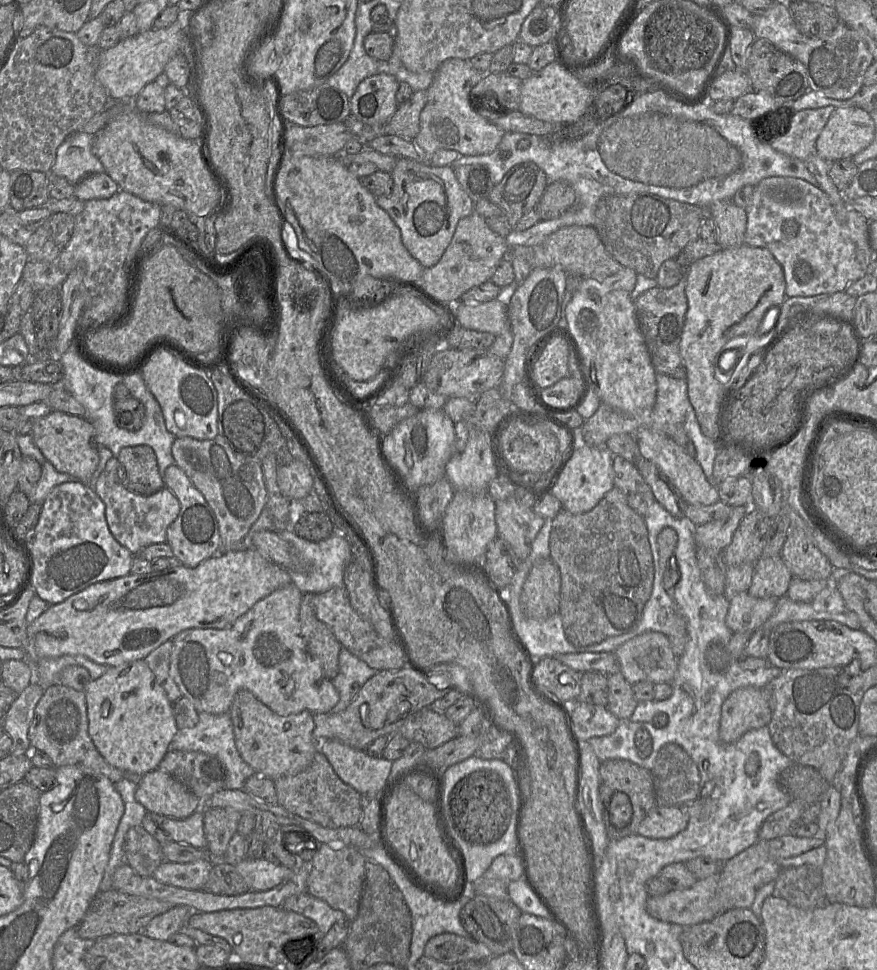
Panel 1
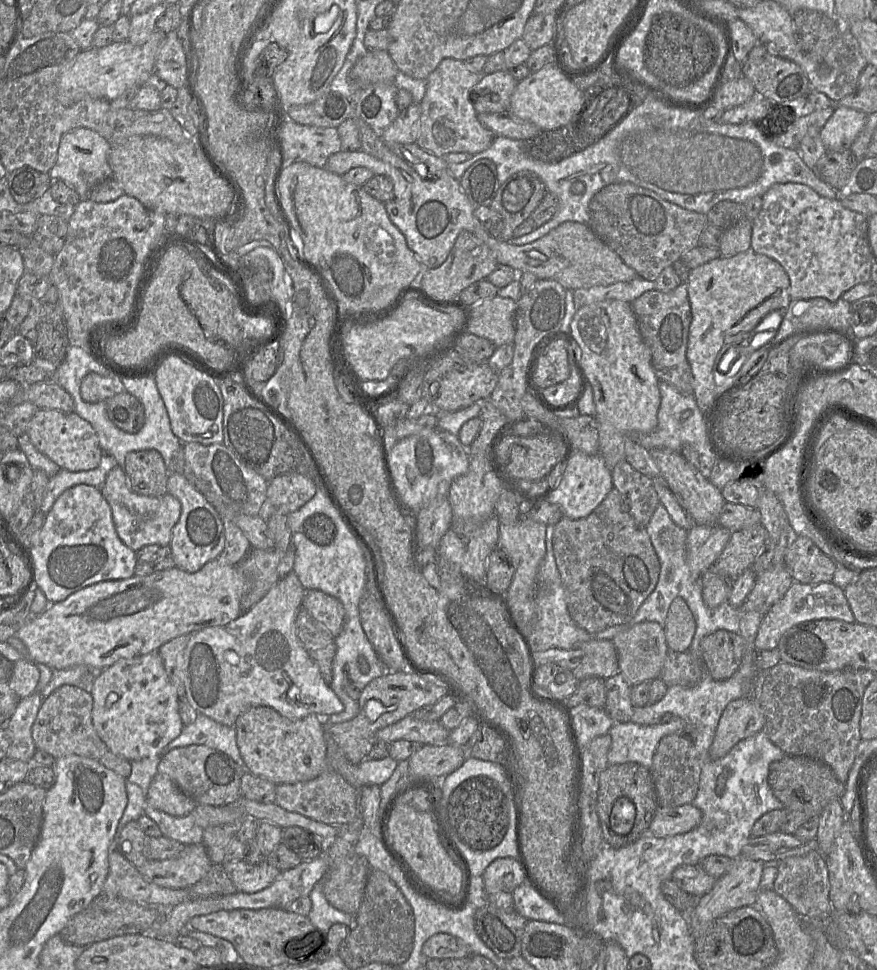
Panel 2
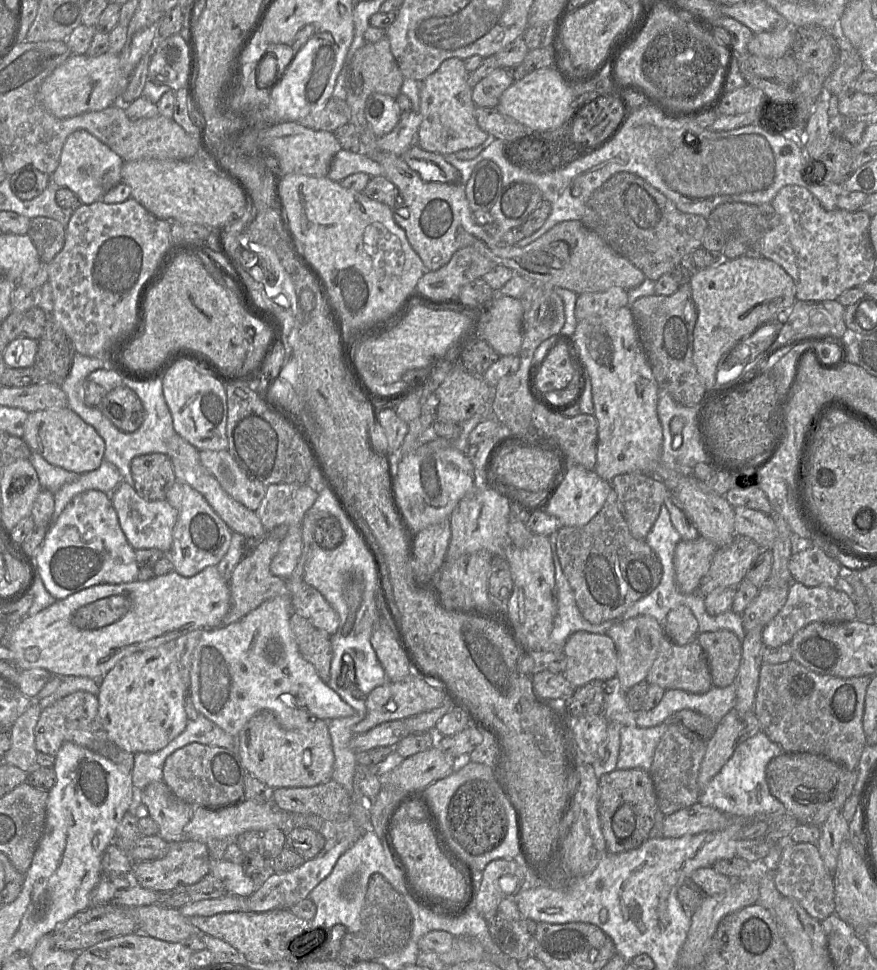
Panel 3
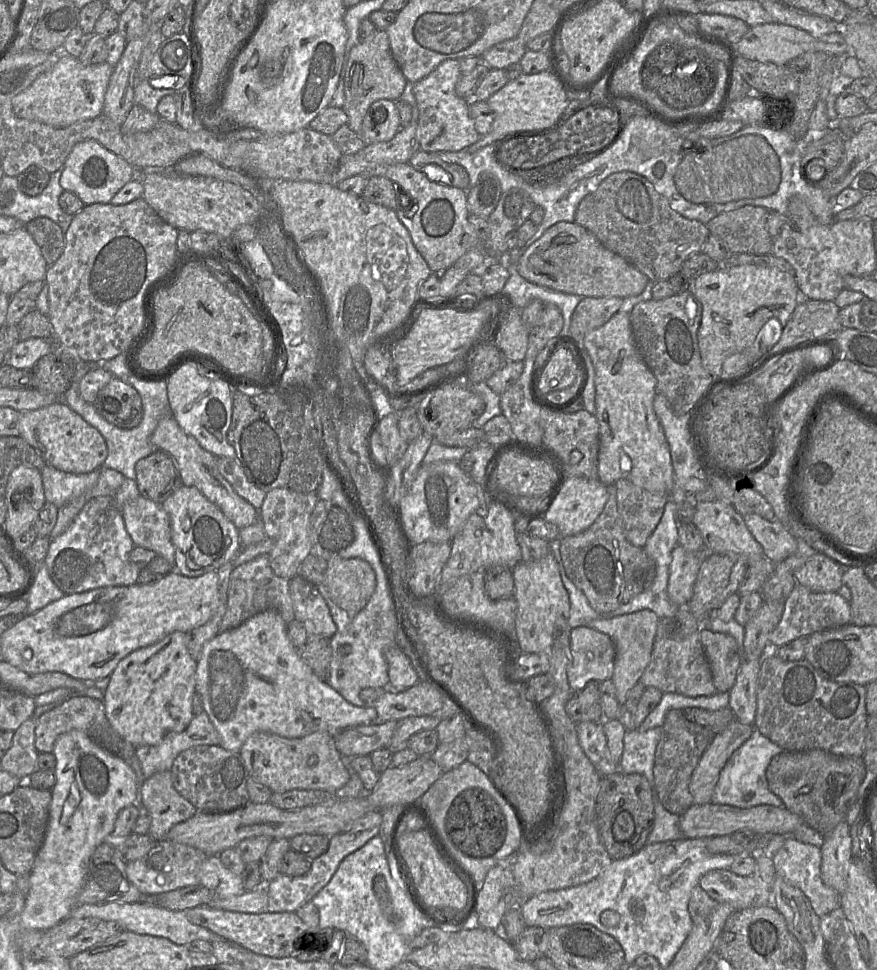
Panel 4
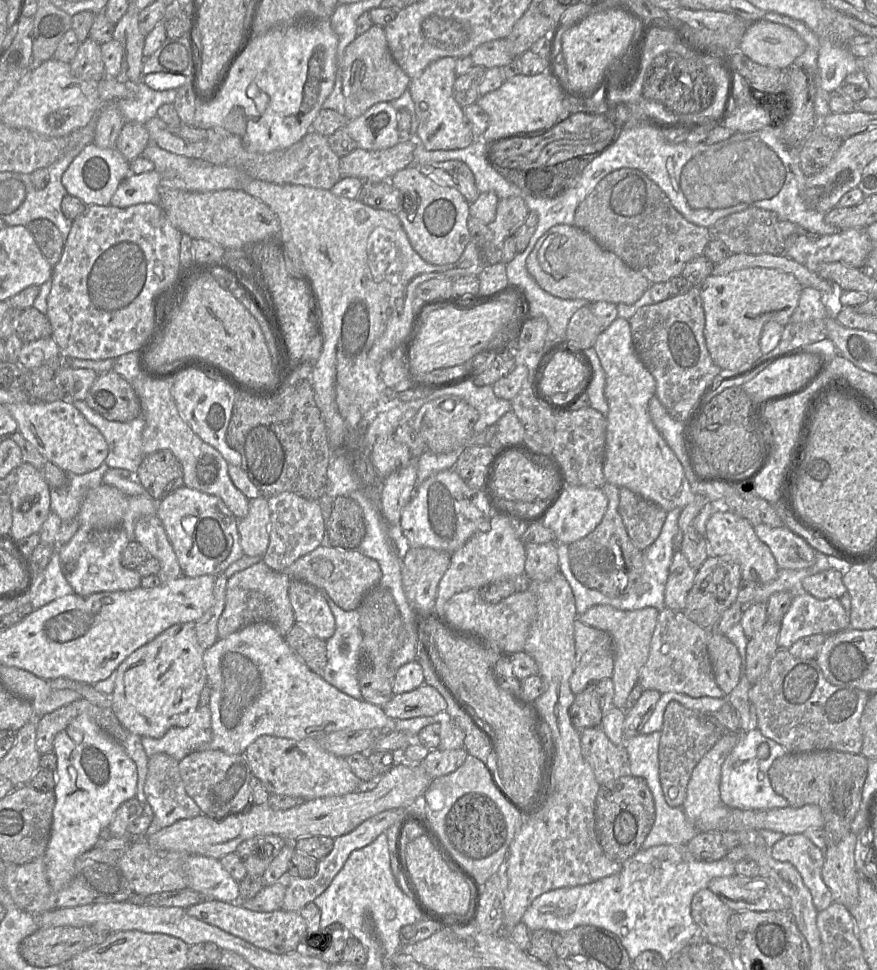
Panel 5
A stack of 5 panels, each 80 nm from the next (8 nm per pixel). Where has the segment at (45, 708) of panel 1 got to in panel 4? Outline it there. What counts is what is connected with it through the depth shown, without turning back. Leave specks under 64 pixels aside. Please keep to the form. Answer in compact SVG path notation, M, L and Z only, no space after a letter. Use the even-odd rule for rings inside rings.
M74 695L61 705L43 713L36 721L35 748L38 753L52 753L56 739L64 733L80 730L100 748L126 762L135 755L136 748L124 740L111 726L103 702L87 695Z

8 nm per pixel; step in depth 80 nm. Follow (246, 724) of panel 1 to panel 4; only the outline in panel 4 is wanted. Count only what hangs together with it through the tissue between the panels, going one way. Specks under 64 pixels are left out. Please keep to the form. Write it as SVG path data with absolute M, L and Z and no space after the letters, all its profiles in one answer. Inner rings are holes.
M317 731L300 738L285 738L257 732L246 739L239 751L249 776L273 793L289 790L324 790L338 792L350 779L348 763L336 749L334 734Z

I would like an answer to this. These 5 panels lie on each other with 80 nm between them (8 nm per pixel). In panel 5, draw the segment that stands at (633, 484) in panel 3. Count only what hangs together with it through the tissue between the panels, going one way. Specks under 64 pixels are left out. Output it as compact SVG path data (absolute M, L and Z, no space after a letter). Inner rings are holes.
M619 487L618 512L629 539L641 551L658 538L667 515L660 506L625 487Z

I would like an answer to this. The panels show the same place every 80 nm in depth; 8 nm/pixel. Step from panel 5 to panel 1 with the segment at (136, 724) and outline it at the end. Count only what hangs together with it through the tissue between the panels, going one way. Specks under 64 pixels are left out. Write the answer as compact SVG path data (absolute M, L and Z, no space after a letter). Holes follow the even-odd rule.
M144 659L109 667L100 678L90 681L84 693L86 694L88 733L104 759L113 767L126 773L144 775L157 769L179 729L173 713L173 703L167 698L164 689Z

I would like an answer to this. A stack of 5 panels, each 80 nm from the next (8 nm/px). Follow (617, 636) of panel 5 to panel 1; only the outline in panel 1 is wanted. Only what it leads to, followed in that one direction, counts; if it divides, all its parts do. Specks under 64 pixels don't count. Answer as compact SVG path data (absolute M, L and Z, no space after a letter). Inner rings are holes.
M648 631L622 644L615 650L620 672L634 685L640 681L671 683L678 669L668 636Z

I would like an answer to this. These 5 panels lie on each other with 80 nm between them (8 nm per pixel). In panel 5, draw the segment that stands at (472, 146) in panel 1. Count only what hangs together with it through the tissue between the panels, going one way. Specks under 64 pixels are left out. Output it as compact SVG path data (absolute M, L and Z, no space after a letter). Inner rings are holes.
M443 57L433 61L419 76L411 78L408 86L418 119L416 140L427 150L463 149L475 140L463 107L458 104L453 95L453 85L457 77L456 59Z

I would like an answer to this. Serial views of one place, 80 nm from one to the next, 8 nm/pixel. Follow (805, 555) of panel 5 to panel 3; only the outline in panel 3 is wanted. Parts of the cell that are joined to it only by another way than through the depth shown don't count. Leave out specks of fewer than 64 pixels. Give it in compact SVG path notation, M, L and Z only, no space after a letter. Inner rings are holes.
M742 506L734 507L734 513L736 535L747 536L753 539L761 549L771 550L777 530L770 515Z

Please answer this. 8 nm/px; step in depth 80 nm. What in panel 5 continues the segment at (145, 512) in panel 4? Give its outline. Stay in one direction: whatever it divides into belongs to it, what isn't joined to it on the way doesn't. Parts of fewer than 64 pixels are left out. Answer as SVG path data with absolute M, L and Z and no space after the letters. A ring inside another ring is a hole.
M157 515L144 516L137 520L134 541L143 546L150 556L160 563L157 576L161 584L183 576L173 547Z

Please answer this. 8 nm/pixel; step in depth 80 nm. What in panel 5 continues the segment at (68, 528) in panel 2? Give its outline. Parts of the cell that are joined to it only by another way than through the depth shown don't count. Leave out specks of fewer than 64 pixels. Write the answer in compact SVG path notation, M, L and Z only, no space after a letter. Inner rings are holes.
M81 528L59 548L60 567L75 594L88 596L99 592L129 591L140 587L141 576L135 569L122 566L122 552L130 542L121 528L94 530Z

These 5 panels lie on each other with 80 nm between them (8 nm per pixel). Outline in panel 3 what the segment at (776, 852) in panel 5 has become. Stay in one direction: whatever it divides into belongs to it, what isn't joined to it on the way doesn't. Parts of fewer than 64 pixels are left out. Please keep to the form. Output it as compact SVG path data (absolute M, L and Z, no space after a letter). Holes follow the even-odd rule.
M790 838L779 840L775 844L782 846L774 874L774 884L778 892L783 897L798 902L811 917L819 921L833 914L835 910L833 877L824 865L817 844L794 843Z

